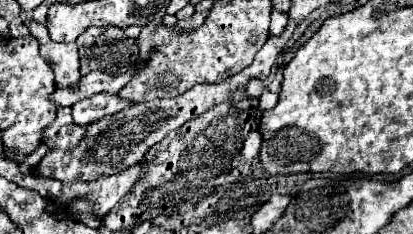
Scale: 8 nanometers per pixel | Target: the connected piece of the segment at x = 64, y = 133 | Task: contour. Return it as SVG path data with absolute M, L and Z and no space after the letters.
M57 108L55 122L43 132L43 144L46 144L49 150L71 150L71 148L79 146L79 142L83 140L85 132L87 132L87 124L81 126L81 124L75 124L71 120L71 108Z

